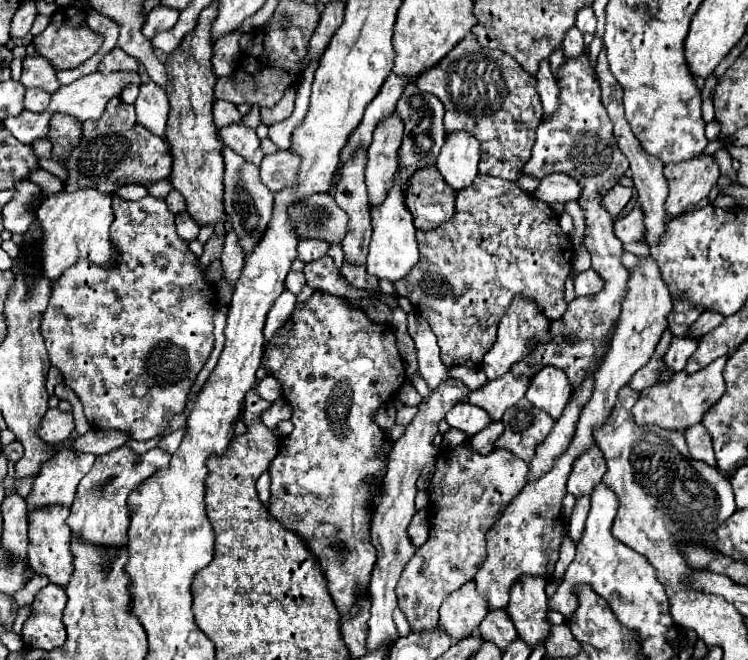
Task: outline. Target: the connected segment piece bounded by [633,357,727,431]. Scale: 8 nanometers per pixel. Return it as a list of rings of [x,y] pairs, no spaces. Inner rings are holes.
[[[721,357],[707,365],[705,369],[689,375],[685,371],[679,371],[671,377],[671,381],[647,387],[639,393],[637,403],[633,405],[633,419],[637,425],[659,425],[669,431],[685,431],[687,427],[701,423],[705,411],[721,399],[725,393],[725,381],[723,381],[723,367],[727,357]]]

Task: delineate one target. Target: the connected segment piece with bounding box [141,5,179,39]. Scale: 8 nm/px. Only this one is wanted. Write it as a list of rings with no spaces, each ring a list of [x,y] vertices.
[[[157,5],[155,9],[149,11],[149,15],[147,15],[145,25],[143,25],[141,31],[143,31],[143,35],[147,39],[153,39],[157,33],[171,29],[177,23],[177,17],[179,17],[179,11],[175,11],[175,9],[163,9],[161,5]]]

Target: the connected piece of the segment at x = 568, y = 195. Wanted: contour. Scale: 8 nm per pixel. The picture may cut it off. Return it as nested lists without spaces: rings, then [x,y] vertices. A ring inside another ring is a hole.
[[[551,173],[543,177],[541,185],[535,189],[533,195],[545,203],[555,203],[555,201],[567,203],[575,201],[581,195],[581,185],[577,179],[565,173]]]

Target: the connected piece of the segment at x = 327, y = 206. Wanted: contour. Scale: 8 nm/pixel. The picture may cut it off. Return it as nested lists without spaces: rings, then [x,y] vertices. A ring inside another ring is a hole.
[[[313,193],[313,195],[289,205],[289,221],[299,239],[321,239],[321,241],[327,241],[329,245],[333,245],[333,243],[339,243],[347,235],[349,217],[335,203],[335,197],[331,193]]]

